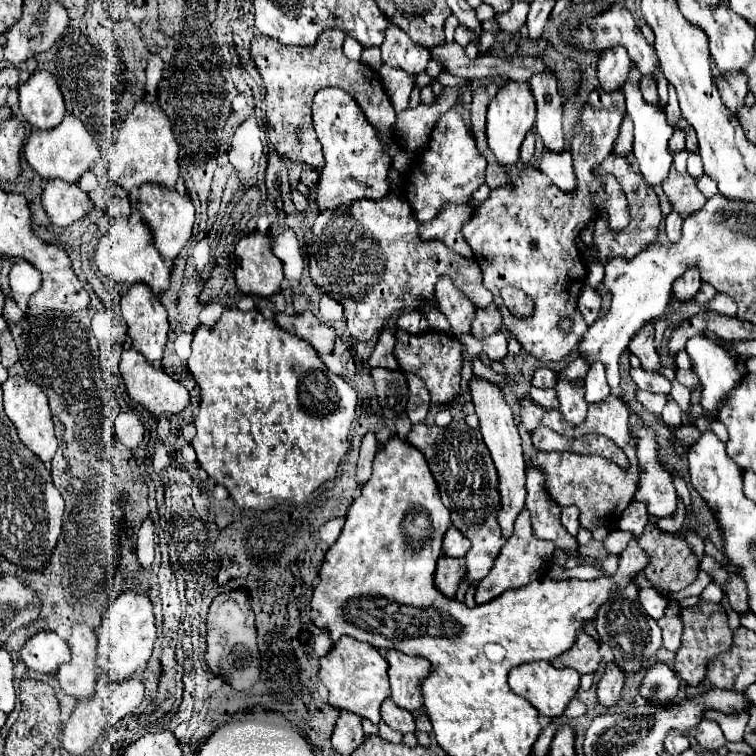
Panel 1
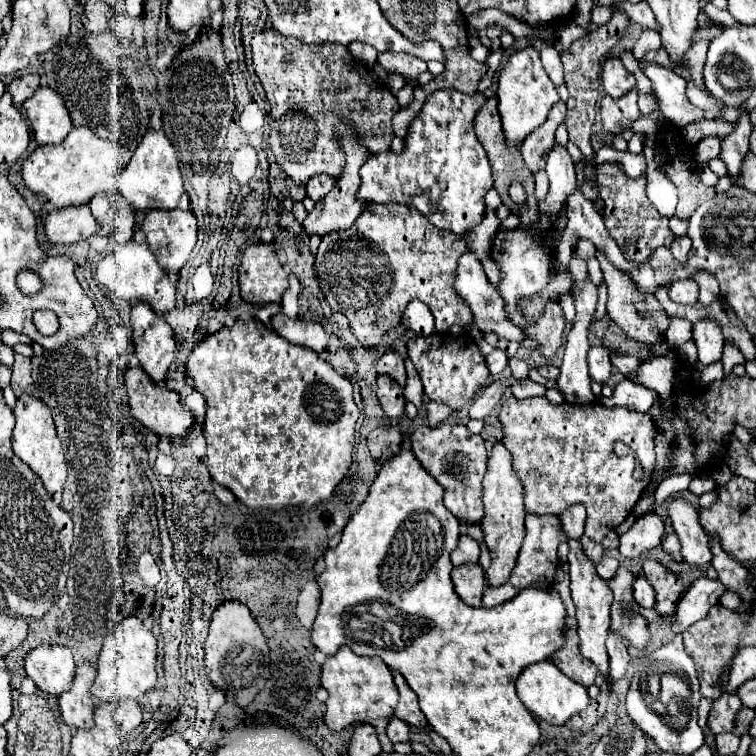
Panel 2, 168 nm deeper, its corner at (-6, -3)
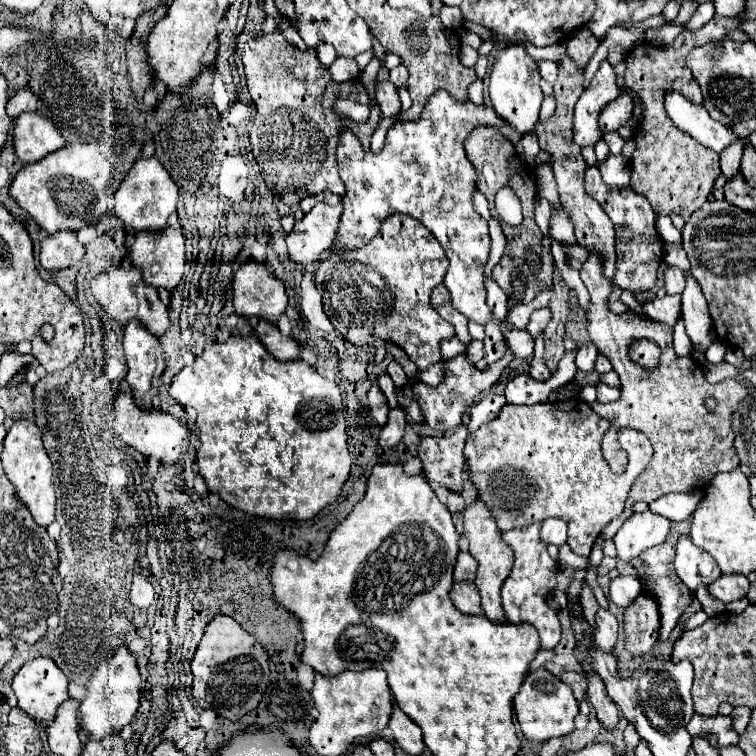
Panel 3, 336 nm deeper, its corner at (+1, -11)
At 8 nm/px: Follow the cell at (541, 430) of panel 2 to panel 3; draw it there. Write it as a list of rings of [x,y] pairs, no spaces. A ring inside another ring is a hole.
[[[570,398],[532,406],[506,404],[498,418],[470,434],[464,448],[470,480],[494,514],[498,528],[506,532],[546,518],[562,518],[568,524],[572,552],[588,556],[602,530],[622,514],[632,484],[652,458],[648,438],[624,428],[618,440],[628,452],[628,468],[624,474],[612,474],[600,452],[606,430],[608,420],[596,416],[584,400]]]

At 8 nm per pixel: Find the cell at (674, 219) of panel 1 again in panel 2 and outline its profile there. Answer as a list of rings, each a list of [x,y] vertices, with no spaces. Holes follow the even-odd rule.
[[[689,236],[675,238],[675,240],[673,240],[673,244],[671,244],[671,254],[673,254],[673,256],[675,256],[675,260],[679,260],[681,264],[685,264],[685,262],[687,262],[689,250],[691,250],[691,240],[689,240]]]

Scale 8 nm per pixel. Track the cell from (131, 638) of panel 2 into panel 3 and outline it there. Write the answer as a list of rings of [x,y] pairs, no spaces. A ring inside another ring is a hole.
[[[120,644],[114,650],[112,658],[106,664],[100,664],[88,682],[86,698],[82,700],[78,714],[80,728],[86,730],[88,736],[96,740],[110,736],[112,732],[120,732],[136,716],[136,710],[140,706],[140,688],[142,688],[142,680],[140,680],[136,656],[124,644]]]

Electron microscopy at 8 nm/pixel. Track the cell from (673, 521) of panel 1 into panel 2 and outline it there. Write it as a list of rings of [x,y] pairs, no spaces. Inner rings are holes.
[[[669,534],[663,542],[661,542],[661,548],[675,560],[675,562],[681,562],[681,544],[679,544],[679,538],[675,534]]]

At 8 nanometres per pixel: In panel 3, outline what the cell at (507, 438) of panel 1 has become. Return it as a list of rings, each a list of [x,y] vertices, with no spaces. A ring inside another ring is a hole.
[[[476,498],[464,510],[464,536],[470,540],[470,554],[478,560],[478,572],[476,572],[474,584],[480,590],[482,610],[486,618],[490,618],[492,622],[506,622],[504,610],[500,608],[500,588],[504,580],[510,576],[514,556],[512,556],[512,548],[502,540],[502,532],[496,528],[496,520],[488,512],[488,506],[480,498]]]

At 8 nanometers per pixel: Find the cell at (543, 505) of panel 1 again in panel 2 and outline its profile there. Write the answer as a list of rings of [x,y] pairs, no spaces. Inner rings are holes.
[[[567,540],[569,542],[569,566],[571,566],[571,598],[577,608],[577,624],[579,624],[579,652],[587,660],[591,660],[599,674],[605,678],[605,682],[613,682],[609,676],[609,656],[605,650],[605,640],[609,634],[611,618],[609,618],[609,606],[613,602],[611,590],[603,578],[595,572],[595,564],[583,554],[581,544],[577,540]]]

